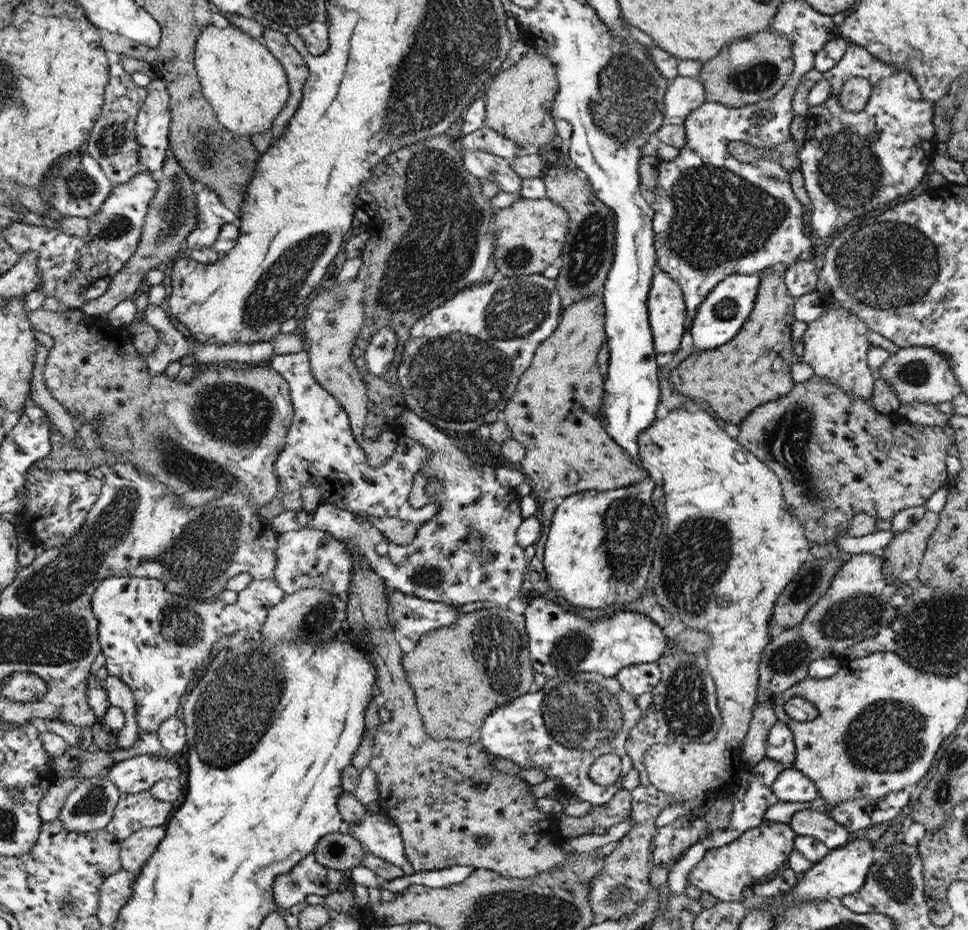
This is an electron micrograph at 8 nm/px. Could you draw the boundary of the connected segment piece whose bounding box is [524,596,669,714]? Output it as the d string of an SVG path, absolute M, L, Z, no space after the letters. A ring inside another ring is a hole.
M540 596L527 598L526 601L524 616L533 674L545 675L547 680L552 677L570 680L582 673L617 677L626 691L638 697L642 710L646 710L646 714L649 712L651 692L661 681L661 668L657 663L667 650L669 631L664 631L646 614L634 610L588 620L570 614L558 604Z

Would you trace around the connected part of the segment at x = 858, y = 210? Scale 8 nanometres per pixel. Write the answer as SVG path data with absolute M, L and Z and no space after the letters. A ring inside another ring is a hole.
M848 44L840 61L823 72L823 78L831 84L832 94L826 102L811 107L805 116L808 128L806 128L804 146L799 150L804 188L811 202L808 226L811 234L818 238L828 238L854 218L871 210L885 209L888 202L894 202L900 196L912 192L922 183L937 149L934 124L932 124L935 102L923 100L918 83L909 70L900 70L891 64L885 64L865 48ZM855 76L867 78L872 85L872 92L861 115L850 114L839 104L842 85ZM876 131L880 137L878 140L872 140L870 135Z

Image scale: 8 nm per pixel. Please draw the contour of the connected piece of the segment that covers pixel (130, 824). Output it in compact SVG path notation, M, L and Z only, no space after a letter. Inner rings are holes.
M149 790L136 794L123 793L106 830L112 832L114 838L123 841L141 828L165 825L172 808L171 802L154 797Z

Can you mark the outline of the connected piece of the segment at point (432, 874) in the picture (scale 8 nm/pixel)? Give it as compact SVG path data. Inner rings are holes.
M451 866L440 870L421 870L415 874L407 875L400 879L386 881L380 876L376 880L380 887L384 887L394 893L404 892L410 885L430 886L442 888L462 882L476 869L471 866Z

